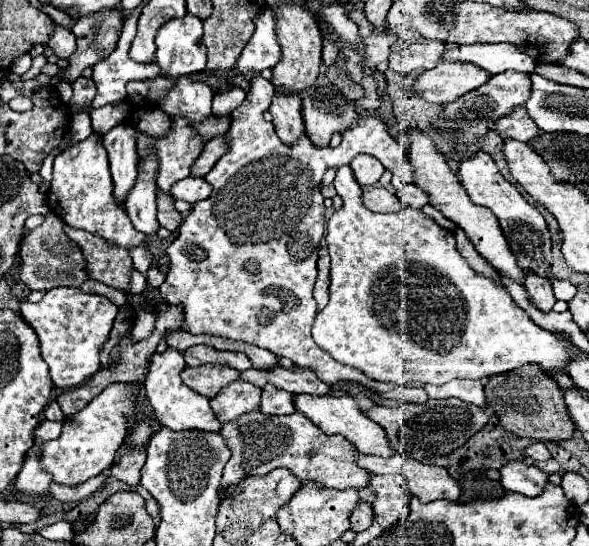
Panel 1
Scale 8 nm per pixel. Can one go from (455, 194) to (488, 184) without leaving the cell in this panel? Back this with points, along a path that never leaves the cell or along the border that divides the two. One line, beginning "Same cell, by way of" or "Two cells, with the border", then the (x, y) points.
Two cells, with the border (456, 173), (461, 185), (469, 194), (471, 201), (475, 205), (489, 208), (495, 214), (509, 249), (511, 249), (516, 259)

